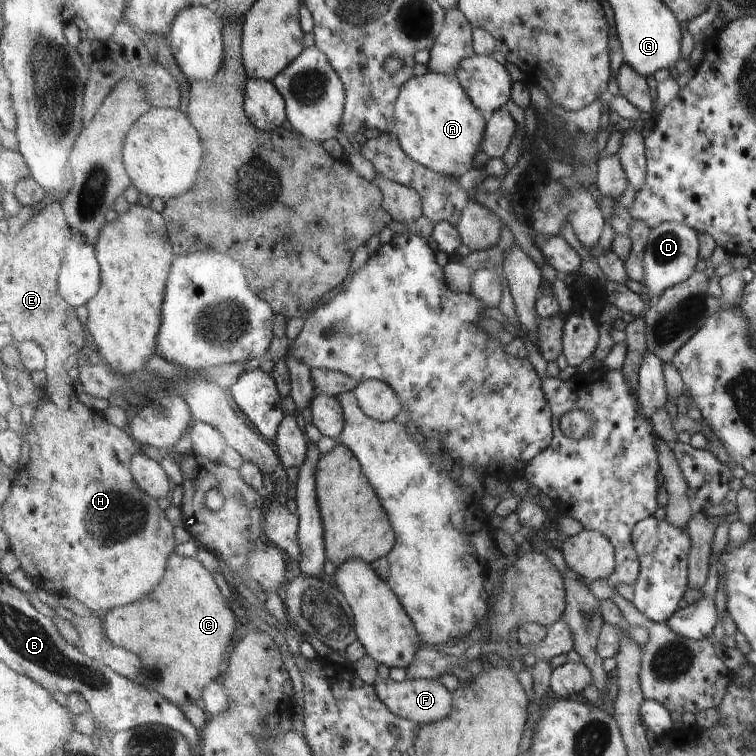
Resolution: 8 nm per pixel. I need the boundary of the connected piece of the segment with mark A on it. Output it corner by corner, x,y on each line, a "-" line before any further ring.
428,71
421,76
414,75
405,82
396,102
396,128
393,131
400,139
402,150
414,159
414,162
419,162
422,166
437,171
438,174
460,177
472,168
472,156
474,152
478,152
480,140
485,140
487,120
487,115
474,106
465,89
458,84
455,75

